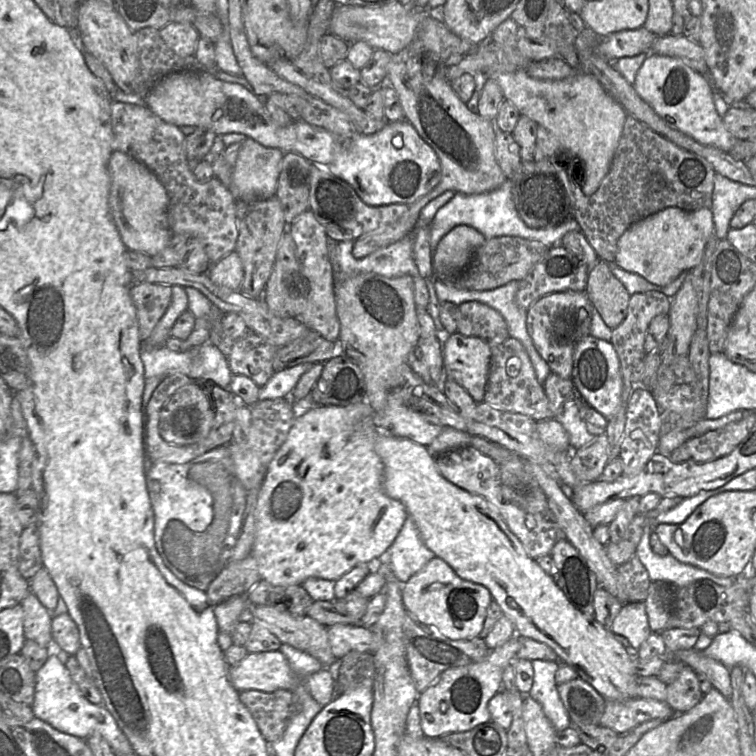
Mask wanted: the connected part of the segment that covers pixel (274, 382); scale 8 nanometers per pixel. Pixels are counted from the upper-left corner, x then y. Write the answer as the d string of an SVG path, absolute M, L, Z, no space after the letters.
M302 363L284 371L274 373L259 391L259 400L272 400L289 397L297 382L315 363Z

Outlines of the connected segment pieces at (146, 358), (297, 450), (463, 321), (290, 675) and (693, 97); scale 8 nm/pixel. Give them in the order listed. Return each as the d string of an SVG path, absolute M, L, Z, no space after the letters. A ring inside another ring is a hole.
M206 342L200 347L191 347L188 351L174 352L166 348L165 345L150 348L143 346L141 349L141 361L144 366L144 377L167 377L172 374L182 373L195 381L212 381L216 385L230 390L233 377L228 358L213 344Z
M365 399L346 406L324 405L315 406L309 410L298 410L287 439L268 465L257 500L256 532L252 555L257 562L262 580L275 586L302 585L308 578L336 581L358 564L370 563L372 560L380 558L381 554L391 546L408 513L400 501L390 498L384 490L384 467L374 449L375 436L384 433L378 432L378 427L374 425L374 414L375 410Z
M477 301L464 302L458 306L457 333L477 337L492 350L509 338L503 316L492 307Z
M279 650L247 653L237 665L229 667L229 679L238 692L292 690L300 681Z
M650 53L636 74L633 88L669 126L697 142L716 147L726 153L736 144L738 139L726 129L717 113L713 100L714 88L710 81L682 60Z

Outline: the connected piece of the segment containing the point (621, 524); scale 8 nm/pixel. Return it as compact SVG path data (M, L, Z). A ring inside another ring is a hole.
M634 496L625 499L625 503L609 524L610 538L605 544L609 559L619 566L627 562L634 554L640 542L643 530L650 524L650 535L656 526L651 522L657 517L674 508L683 498L679 496L663 497L658 506L645 514L639 514L639 497Z

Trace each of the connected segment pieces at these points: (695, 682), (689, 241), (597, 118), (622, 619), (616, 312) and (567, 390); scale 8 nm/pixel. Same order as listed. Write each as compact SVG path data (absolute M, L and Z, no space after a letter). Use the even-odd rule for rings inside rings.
M685 666L678 677L667 685L665 702L676 714L689 711L703 698L698 678L690 666Z
M667 207L631 225L619 238L615 263L657 286L667 286L682 272L692 270L701 261L707 242L713 234L709 208L685 211Z
M525 69L514 72L492 74L488 78L496 80L500 86L504 100L510 101L520 112L546 128L564 149L577 156L583 163L582 191L585 195L593 195L608 173L618 146L623 126L627 117L625 109L602 87L592 75L576 72L574 75L560 79L538 79L530 76Z
M644 601L623 603L612 626L613 631L627 638L632 648L637 651L652 632Z
M599 260L590 268L585 293L605 324L612 330L625 319L631 295L606 262Z
M551 372L543 387L553 419L567 431L571 449L579 449L605 433L608 420L585 401L571 379Z

